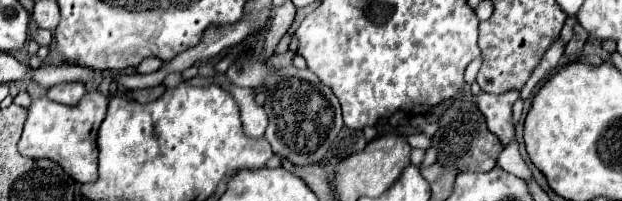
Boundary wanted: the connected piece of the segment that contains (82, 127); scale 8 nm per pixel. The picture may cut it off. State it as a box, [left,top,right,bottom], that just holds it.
[19,92,107,184]

